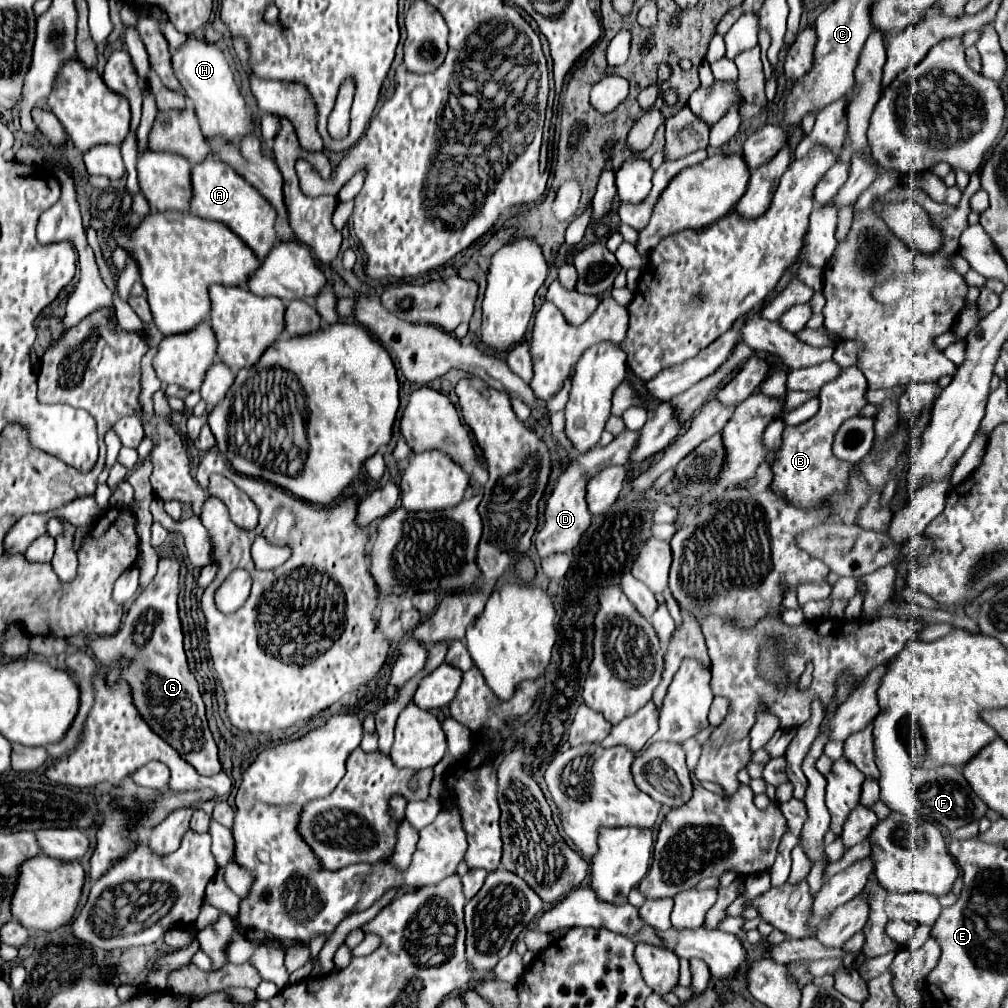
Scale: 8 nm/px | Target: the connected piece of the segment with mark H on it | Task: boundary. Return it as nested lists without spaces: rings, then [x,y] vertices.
[[[187,36],[185,44],[171,52],[171,66],[175,78],[185,90],[187,98],[195,106],[201,130],[205,136],[221,136],[223,140],[241,140],[245,134],[253,132],[253,118],[245,108],[245,100],[239,94],[233,72],[223,56],[223,52],[213,42],[203,42],[201,38]]]

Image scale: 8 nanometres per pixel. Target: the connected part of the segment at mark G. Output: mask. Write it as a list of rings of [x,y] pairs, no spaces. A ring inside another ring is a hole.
[[[173,556],[159,562],[159,574],[155,574],[153,584],[149,584],[147,588],[149,590],[143,590],[127,610],[121,630],[111,638],[97,638],[93,642],[93,654],[101,664],[109,666],[115,666],[119,656],[131,658],[131,666],[123,672],[123,678],[129,680],[135,696],[135,706],[145,722],[151,724],[151,728],[169,746],[173,746],[181,754],[181,758],[187,760],[199,774],[219,774],[223,772],[223,768],[217,758],[217,744],[209,732],[201,692],[187,668],[183,650],[183,632],[177,614],[179,564]],[[149,626],[153,626],[151,632]]]

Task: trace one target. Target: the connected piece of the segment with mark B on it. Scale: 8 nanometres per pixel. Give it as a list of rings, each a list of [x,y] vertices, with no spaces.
[[[857,366],[843,368],[835,380],[827,382],[821,388],[819,412],[811,420],[795,428],[785,428],[783,446],[775,452],[775,462],[771,464],[771,470],[775,474],[771,488],[775,492],[787,496],[787,500],[793,502],[795,506],[805,508],[821,504],[835,490],[845,490],[851,464],[833,456],[831,442],[839,426],[847,418],[857,416],[857,412],[865,406],[865,390],[867,390],[867,380],[863,372],[859,372]]]

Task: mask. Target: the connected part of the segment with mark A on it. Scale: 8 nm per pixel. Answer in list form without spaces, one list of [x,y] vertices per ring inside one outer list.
[[[207,158],[191,168],[191,188],[193,196],[189,202],[189,210],[195,216],[203,216],[207,220],[219,220],[227,224],[255,254],[263,258],[277,240],[273,222],[275,222],[275,208],[259,194],[255,186],[251,186],[243,176],[239,176],[231,166],[221,160]]]

